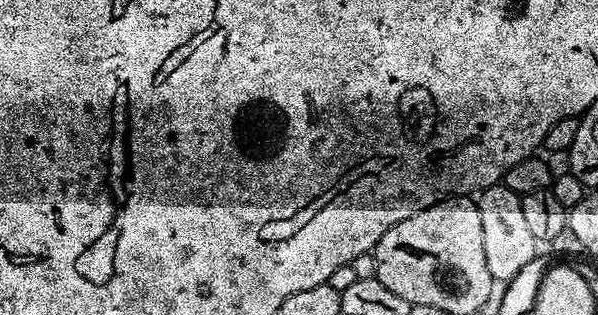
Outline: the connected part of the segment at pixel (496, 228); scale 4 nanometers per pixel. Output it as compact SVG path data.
M507 185L485 187L479 195L480 199L477 198L475 204L478 213L482 213L482 245L486 249L486 265L493 280L497 284L505 285L524 265L537 258L538 244L522 217L520 195L511 187Z

